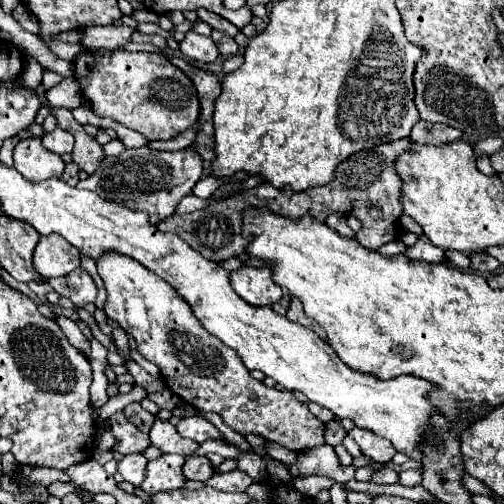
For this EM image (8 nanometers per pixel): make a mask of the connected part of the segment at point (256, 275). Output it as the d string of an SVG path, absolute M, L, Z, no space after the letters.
M240 267L230 273L230 283L250 305L272 305L282 297L282 289L272 281L268 267Z

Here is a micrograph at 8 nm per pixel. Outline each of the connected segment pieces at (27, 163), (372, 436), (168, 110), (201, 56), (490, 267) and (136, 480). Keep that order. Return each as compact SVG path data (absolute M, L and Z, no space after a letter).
M38 137L24 139L14 147L14 169L28 181L40 183L52 177L62 177L64 161L60 155L44 149Z
M352 429L348 433L362 449L364 455L368 455L372 461L378 461L378 463L388 463L392 461L394 457L394 449L392 449L392 443L376 433L368 433L364 429Z
M118 49L114 55L102 57L82 51L74 59L74 77L98 117L110 117L142 133L148 141L174 139L200 117L200 101L194 83L158 53L128 53Z
M194 31L186 33L186 39L180 43L180 51L188 59L196 59L196 61L214 61L218 57L218 49L214 41Z
M472 253L470 255L470 269L474 271L496 271L500 263L488 253Z
M138 453L124 455L118 461L118 473L122 475L124 481L128 481L128 483L138 487L144 481L144 465L146 465L146 461L148 459L144 455L138 455Z

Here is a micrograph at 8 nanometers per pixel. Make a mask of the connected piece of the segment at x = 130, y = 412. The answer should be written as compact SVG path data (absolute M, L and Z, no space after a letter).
M130 403L126 409L124 409L124 415L130 423L134 423L140 431L148 433L156 421L156 417L152 413L148 413L146 409L142 409L140 403Z

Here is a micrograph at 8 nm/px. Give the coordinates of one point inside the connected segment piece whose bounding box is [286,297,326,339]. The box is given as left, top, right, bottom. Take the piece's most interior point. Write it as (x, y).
(295, 313)

